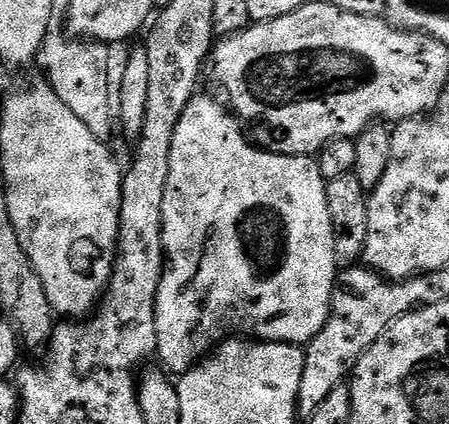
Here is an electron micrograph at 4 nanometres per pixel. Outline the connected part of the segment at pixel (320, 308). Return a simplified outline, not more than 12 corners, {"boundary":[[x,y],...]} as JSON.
{"boundary":[[190,99],[170,147],[163,368],[307,346],[338,284],[328,182]]}

